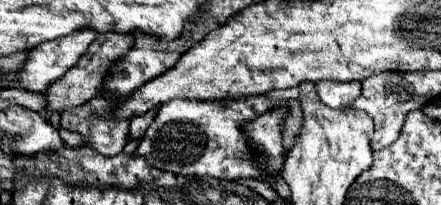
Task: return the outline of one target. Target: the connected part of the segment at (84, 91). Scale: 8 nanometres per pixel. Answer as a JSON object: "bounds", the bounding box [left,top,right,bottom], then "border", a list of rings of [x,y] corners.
{"bounds":[40,33,132,121],"border":[[[114,33],[98,35],[96,41],[88,47],[88,51],[80,57],[80,61],[46,89],[46,93],[44,93],[44,97],[46,97],[46,109],[42,109],[40,117],[48,121],[54,111],[64,111],[64,109],[70,109],[74,105],[82,105],[88,99],[92,99],[98,93],[98,87],[102,85],[104,71],[108,71],[108,67],[116,59],[120,59],[130,47],[132,47],[132,35],[114,35]]]}

